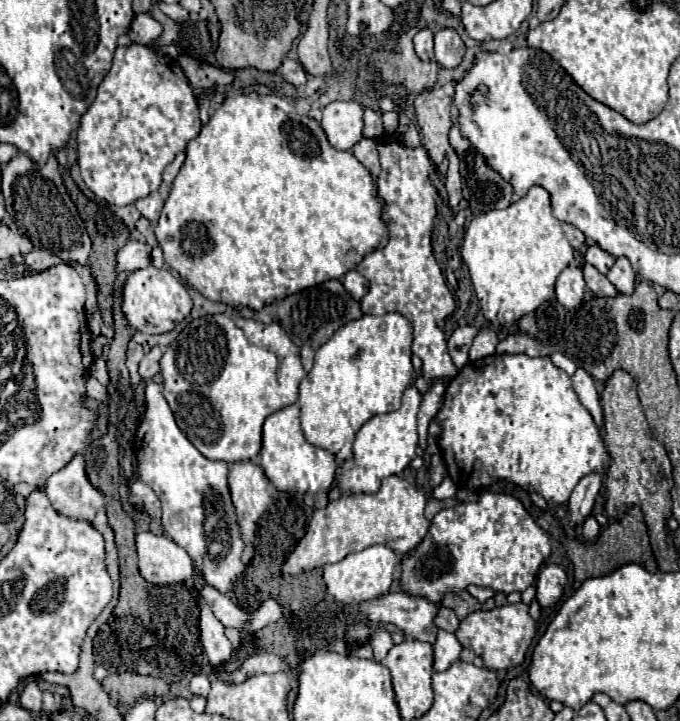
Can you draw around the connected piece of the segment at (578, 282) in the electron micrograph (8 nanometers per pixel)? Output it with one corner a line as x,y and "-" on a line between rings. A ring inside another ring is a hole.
570,265
562,271
562,275
556,281
556,299
566,311
570,311
582,303
582,297
584,297
582,269
578,265

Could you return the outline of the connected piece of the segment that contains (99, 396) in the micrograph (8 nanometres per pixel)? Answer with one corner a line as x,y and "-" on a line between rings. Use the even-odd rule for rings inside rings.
90,377
90,379
88,379
88,395
90,395
92,399
96,399
96,401
102,401
104,395
106,395
106,389
98,383
96,377

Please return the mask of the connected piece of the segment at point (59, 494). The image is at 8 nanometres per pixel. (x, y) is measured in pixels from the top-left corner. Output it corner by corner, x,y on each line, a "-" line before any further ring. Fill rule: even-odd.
76,455
64,469
54,473
44,493
58,513
76,521
92,523
94,515
104,507
102,493
86,477
84,455

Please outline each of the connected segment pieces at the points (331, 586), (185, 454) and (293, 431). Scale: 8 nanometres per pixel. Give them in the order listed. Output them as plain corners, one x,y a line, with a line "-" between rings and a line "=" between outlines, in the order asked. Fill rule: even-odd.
372,545
364,551
350,553
342,561
324,567
326,593
332,595
336,601
346,603
346,605
358,605
358,603
382,597
390,591
390,585
394,581
394,567
396,565
398,565
398,557
386,545
=
146,383
146,413
138,435
138,477
150,485
162,501
162,527
166,535
188,551
208,585
226,593
246,569
240,559
244,543
240,539
234,507
228,495
228,465
224,461
206,459
186,439
162,395
162,383
-
212,543
220,543
224,547
224,555
214,557
210,553
=
288,405
272,413
262,427
262,449
260,449
260,467
264,475
274,483
278,491
284,493
318,493
328,491
335,480
336,459
328,451
320,451
304,439
300,429
300,409
298,405

